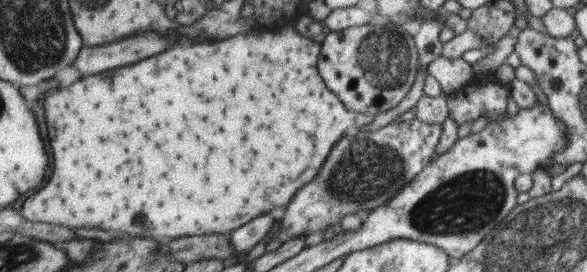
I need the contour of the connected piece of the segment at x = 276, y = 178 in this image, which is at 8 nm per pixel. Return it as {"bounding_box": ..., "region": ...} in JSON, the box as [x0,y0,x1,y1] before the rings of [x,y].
{"bounding_box":[23,25,374,241],"region":[[[286,25],[278,31],[268,31],[260,35],[258,33],[240,35],[234,39],[226,39],[222,43],[178,45],[174,49],[168,49],[168,53],[146,59],[144,63],[122,67],[120,71],[116,69],[116,71],[108,71],[96,77],[88,77],[88,79],[78,81],[70,89],[62,89],[60,93],[52,95],[46,103],[50,129],[56,129],[56,131],[50,131],[50,143],[54,149],[54,159],[56,159],[52,181],[48,183],[46,191],[40,189],[36,195],[28,199],[28,207],[24,205],[23,214],[34,222],[48,222],[55,227],[65,226],[69,230],[79,227],[92,227],[92,229],[100,227],[100,229],[112,231],[113,234],[165,241],[204,234],[229,235],[248,225],[257,217],[273,212],[283,212],[295,201],[296,191],[316,177],[330,149],[342,139],[342,135],[352,127],[362,129],[364,125],[374,120],[374,116],[368,113],[352,111],[336,93],[326,87],[317,68],[319,55],[318,43],[296,33],[296,25]]]}

